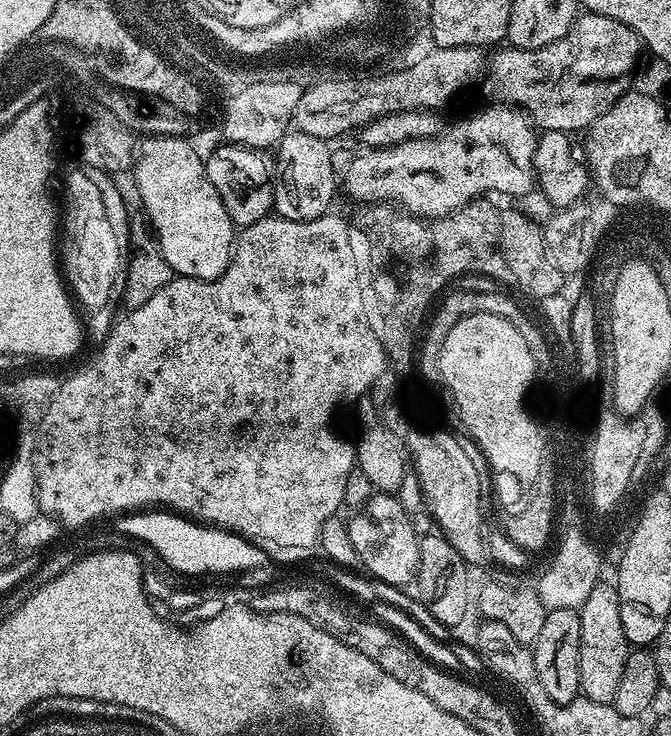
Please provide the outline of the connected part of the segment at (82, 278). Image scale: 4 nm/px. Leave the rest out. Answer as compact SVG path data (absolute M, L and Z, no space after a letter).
M79 166L64 184L62 204L62 272L71 295L84 310L106 307L124 291L128 269L130 211L113 177L97 168Z

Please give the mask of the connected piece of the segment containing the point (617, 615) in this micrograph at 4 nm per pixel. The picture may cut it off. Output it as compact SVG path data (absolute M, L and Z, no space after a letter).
M599 582L586 597L586 602L579 608L582 638L580 639L580 690L583 696L594 702L611 704L614 690L618 690L618 681L622 679L622 666L630 645L626 630L622 630L620 599L616 593L615 583Z

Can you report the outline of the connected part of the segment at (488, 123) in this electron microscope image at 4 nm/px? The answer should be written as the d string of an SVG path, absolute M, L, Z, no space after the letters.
M512 106L495 107L482 109L449 132L356 154L342 178L343 191L345 188L357 205L387 202L421 220L449 216L463 204L483 197L483 192L526 195L538 184L534 170L537 129L523 111Z

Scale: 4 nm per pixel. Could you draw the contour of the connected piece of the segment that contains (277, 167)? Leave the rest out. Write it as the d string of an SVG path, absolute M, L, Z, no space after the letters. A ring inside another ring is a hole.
M299 130L280 139L274 160L274 212L287 220L313 220L325 215L338 192L338 177L330 164L329 141ZM277 151L277 152L276 152Z

